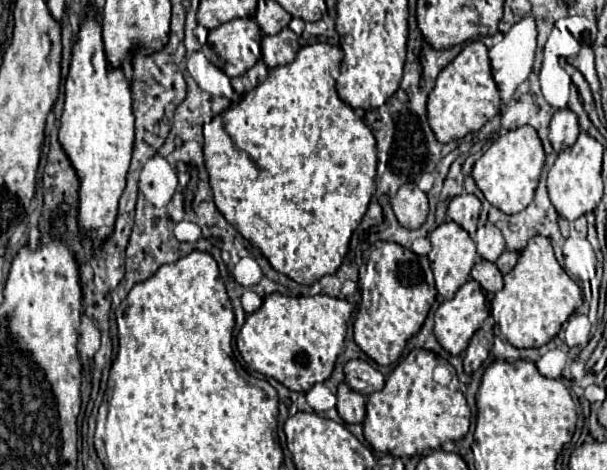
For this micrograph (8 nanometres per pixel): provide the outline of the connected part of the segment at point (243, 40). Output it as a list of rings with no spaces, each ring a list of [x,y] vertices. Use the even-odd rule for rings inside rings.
[[[233,19],[209,31],[205,51],[207,51],[205,55],[209,57],[209,61],[221,71],[225,71],[229,77],[243,75],[261,57],[261,29],[255,19]]]

